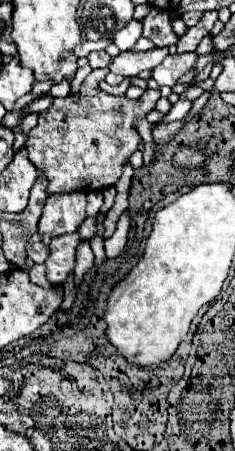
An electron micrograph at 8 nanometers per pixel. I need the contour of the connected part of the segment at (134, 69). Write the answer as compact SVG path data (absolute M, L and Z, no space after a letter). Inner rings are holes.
M153 48L147 52L119 52L113 56L109 70L121 76L137 76L145 70L153 70L157 64L161 64L167 58L167 48Z

